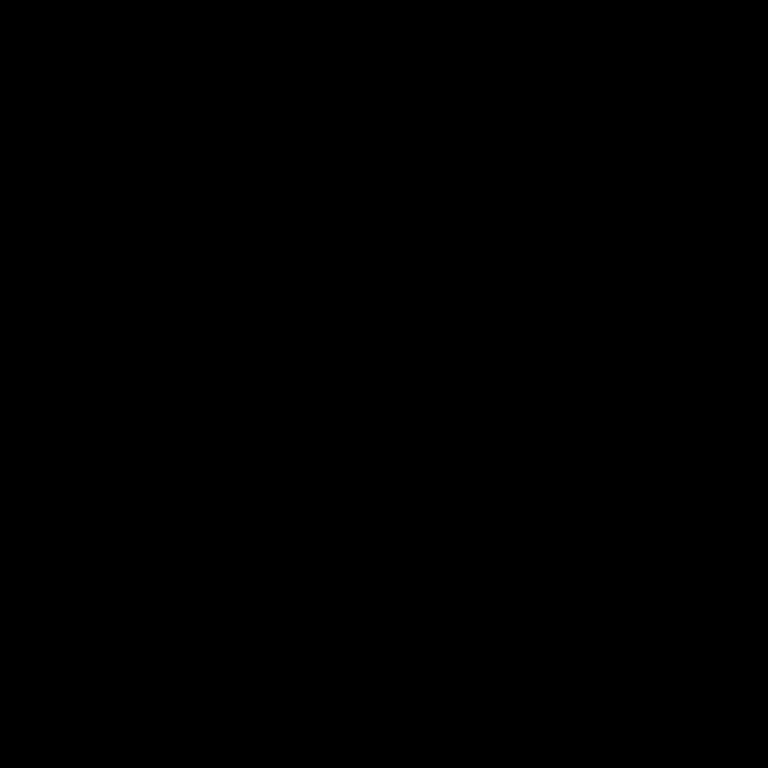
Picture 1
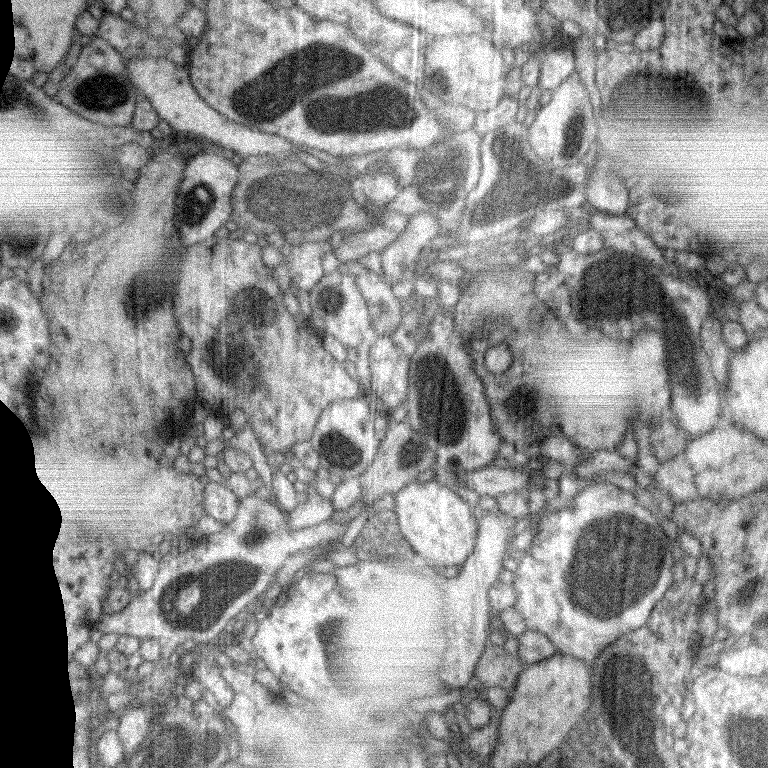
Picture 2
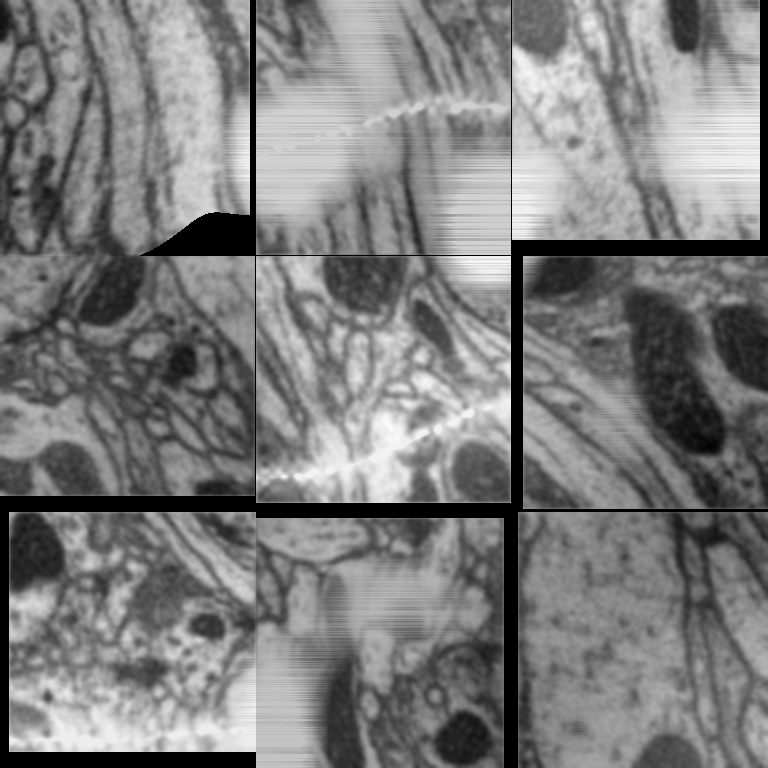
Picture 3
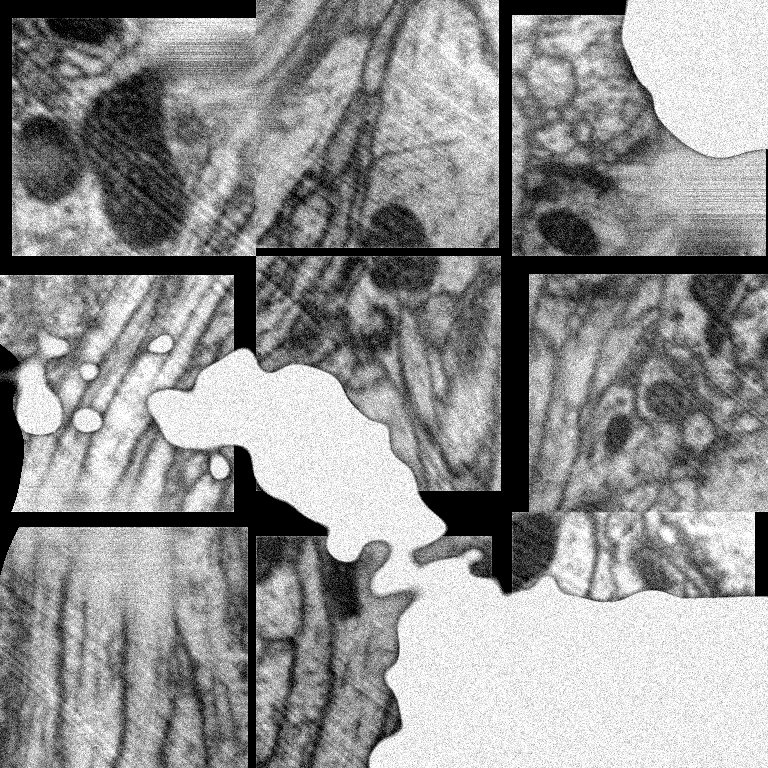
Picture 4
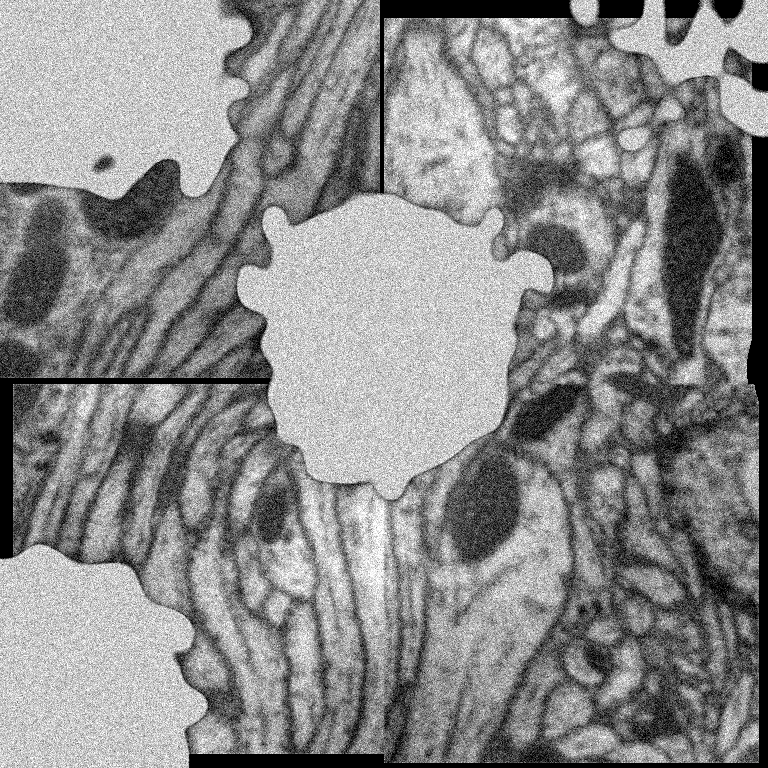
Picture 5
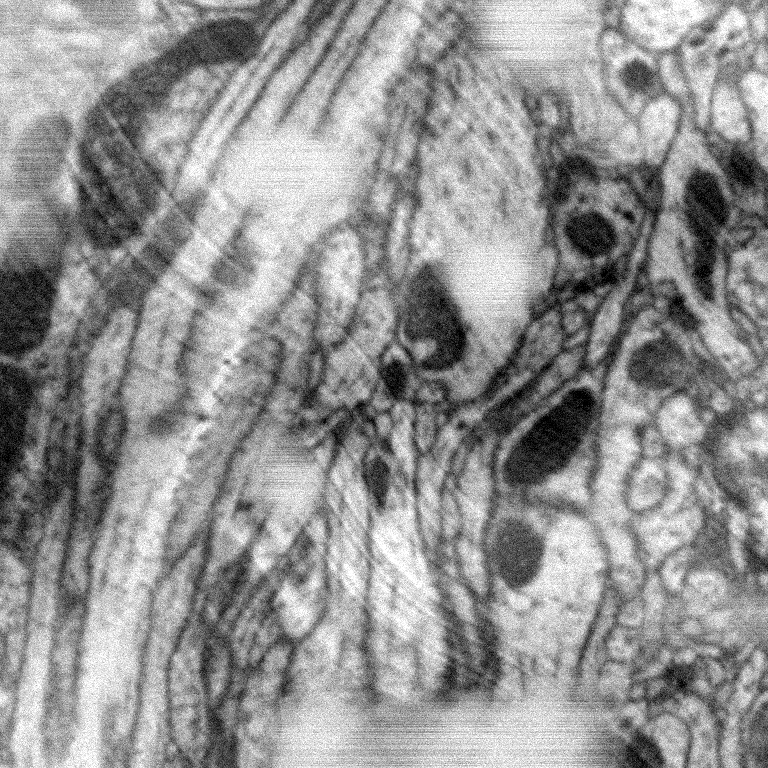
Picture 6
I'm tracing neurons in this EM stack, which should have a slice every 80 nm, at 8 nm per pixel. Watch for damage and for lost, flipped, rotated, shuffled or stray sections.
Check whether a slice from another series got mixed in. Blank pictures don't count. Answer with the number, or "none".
2

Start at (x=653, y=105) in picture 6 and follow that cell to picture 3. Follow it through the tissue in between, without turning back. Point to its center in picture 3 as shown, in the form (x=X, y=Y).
(x=377, y=643)

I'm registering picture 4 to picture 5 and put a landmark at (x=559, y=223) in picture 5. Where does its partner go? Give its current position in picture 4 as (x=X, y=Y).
(x=581, y=217)

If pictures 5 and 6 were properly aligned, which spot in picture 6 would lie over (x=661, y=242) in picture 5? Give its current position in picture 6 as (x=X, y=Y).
(x=675, y=217)

